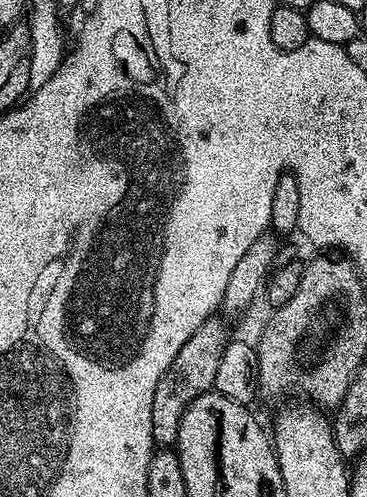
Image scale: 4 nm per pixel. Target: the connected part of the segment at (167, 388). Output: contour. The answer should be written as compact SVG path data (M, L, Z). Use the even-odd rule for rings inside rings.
M209 319L198 327L186 341L186 347L174 355L174 363L162 375L158 387L154 391L154 403L152 404L152 439L157 446L175 446L178 439L178 427L182 423L182 415L204 393L209 392L214 386L214 375L218 375L218 363L222 363L222 351L227 347L230 340L228 329L217 319Z

